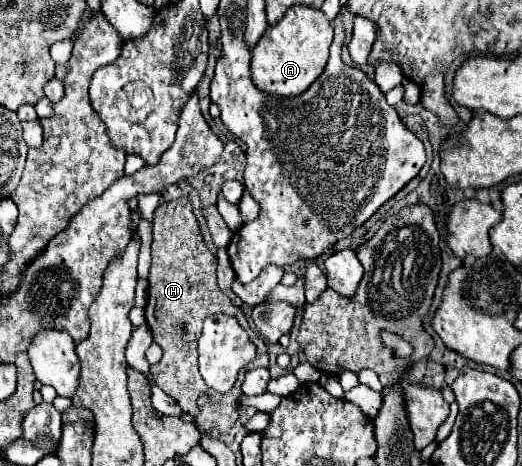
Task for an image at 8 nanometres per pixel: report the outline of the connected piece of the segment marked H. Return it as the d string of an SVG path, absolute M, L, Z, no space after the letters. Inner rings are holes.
M187 198L163 202L153 216L153 246L151 246L151 272L149 272L149 298L147 298L147 324L153 332L153 340L163 348L163 358L151 368L153 380L157 386L175 398L175 402L181 406L183 412L193 416L193 422L211 434L225 436L235 422L239 420L239 414L243 410L243 404L239 402L241 398L241 384L243 384L243 372L239 374L239 380L235 382L233 390L227 394L217 394L207 388L205 380L201 378L197 370L197 340L201 336L201 324L205 316L209 316L213 310L223 312L223 314L233 314L241 326L249 332L249 338L253 338L257 346L257 358L249 362L251 368L269 368L269 356L267 356L267 346L259 338L255 330L249 328L249 322L243 314L241 308L233 306L231 300L219 290L217 286L217 258L209 252L205 246L201 234L199 234L199 224L193 216L191 202ZM201 394L211 394L213 396L213 406L207 404L203 408L197 406L197 398Z

